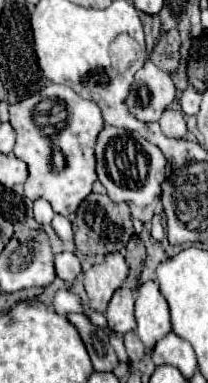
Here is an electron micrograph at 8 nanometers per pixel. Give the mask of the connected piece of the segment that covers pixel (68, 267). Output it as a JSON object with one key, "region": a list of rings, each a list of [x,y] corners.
{"region":[[[62,252],[54,258],[54,268],[56,276],[60,276],[66,282],[74,282],[76,276],[80,274],[80,262],[72,252]]]}

